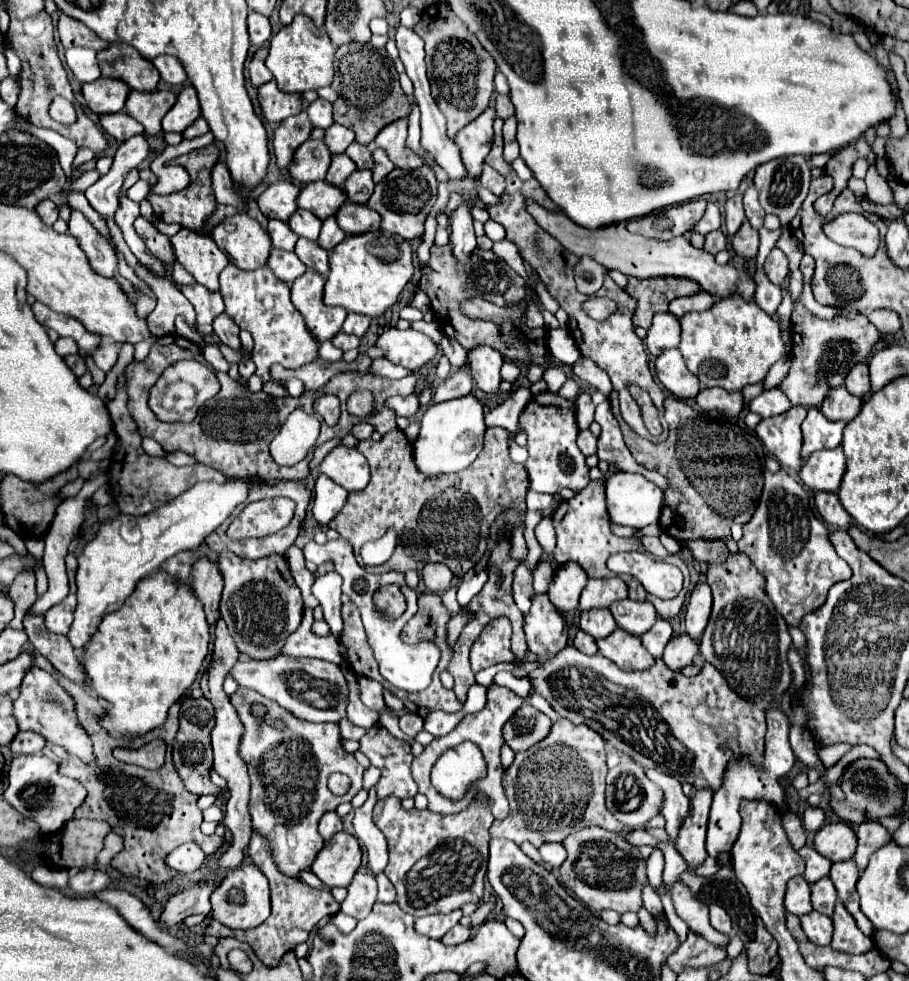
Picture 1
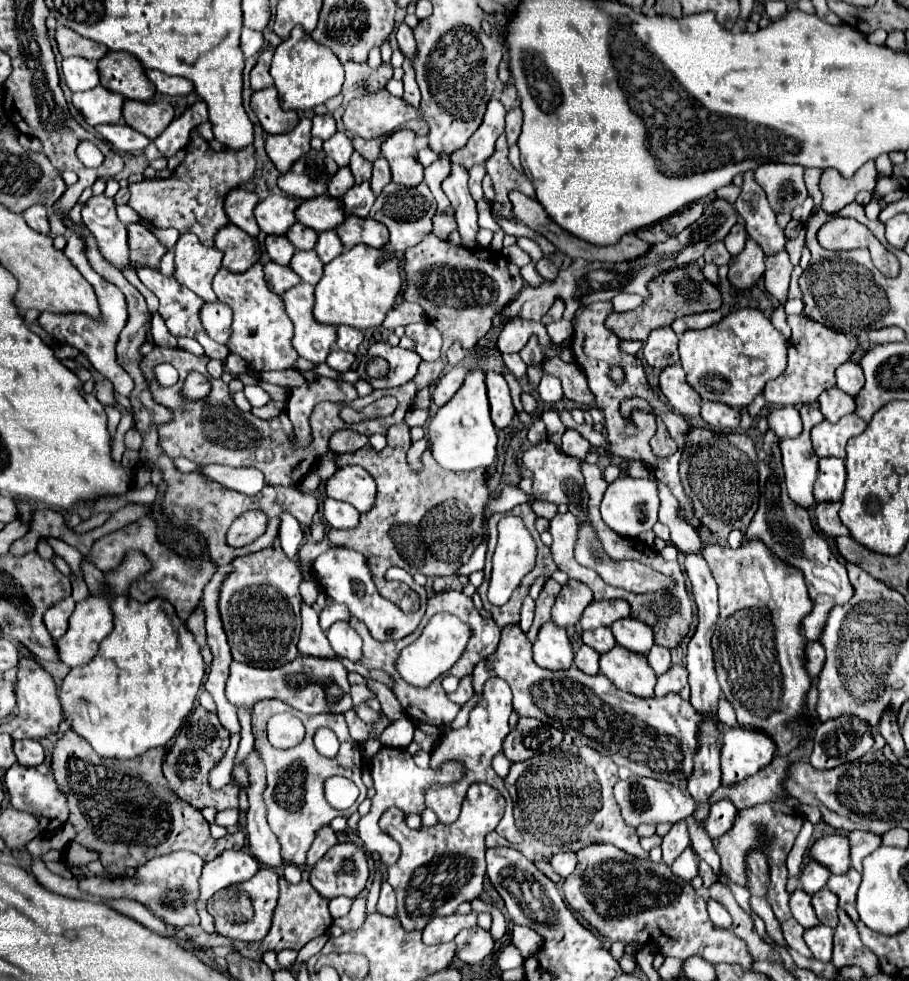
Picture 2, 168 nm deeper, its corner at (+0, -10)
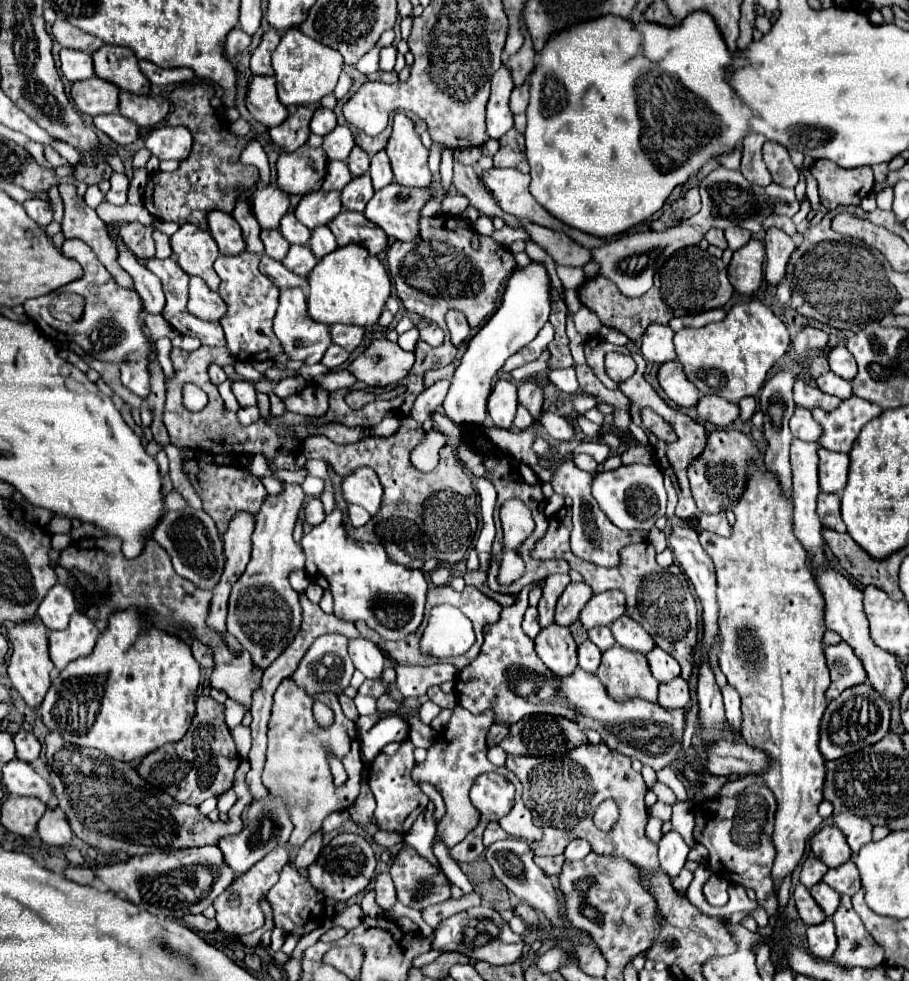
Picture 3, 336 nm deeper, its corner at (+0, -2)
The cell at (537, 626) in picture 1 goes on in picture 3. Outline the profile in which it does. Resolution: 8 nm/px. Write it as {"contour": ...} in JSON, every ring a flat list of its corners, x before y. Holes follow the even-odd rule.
{"contour":[[550,624,536,636,536,654,558,676,568,676,578,666,576,642,566,626]]}

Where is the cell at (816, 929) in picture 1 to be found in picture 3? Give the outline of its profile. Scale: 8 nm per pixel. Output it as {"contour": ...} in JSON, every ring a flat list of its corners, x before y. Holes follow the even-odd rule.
{"contour":[[826,918,822,924,808,926,808,950,812,956,820,960,828,960,836,950,836,936,834,936,834,922,832,918]]}

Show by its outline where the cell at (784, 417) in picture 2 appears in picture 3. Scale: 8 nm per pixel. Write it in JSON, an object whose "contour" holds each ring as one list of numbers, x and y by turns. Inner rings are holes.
{"contour":[[798,406,790,418,790,430,792,430,794,438,808,440,808,442,818,442,818,436,822,434,822,428,818,428,812,414,806,412,804,408,798,408]]}

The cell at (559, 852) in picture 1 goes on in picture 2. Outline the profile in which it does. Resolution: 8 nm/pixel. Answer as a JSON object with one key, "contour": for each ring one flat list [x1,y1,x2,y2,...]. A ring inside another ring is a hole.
{"contour":[[574,852,556,854,556,856,550,860,552,868,554,868,554,870,556,870,556,872,558,872,562,878,566,878,566,876,570,876,570,874,574,872,576,862,578,862,578,858,576,858,576,854,574,854]]}

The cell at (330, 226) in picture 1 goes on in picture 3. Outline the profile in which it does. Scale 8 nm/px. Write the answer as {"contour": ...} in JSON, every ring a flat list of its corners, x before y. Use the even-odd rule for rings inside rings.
{"contour":[[328,226,322,228,314,228,312,230,312,238,310,238,310,250,314,252,314,256,320,260,322,256,334,252,338,248,336,238,332,234,332,230]]}

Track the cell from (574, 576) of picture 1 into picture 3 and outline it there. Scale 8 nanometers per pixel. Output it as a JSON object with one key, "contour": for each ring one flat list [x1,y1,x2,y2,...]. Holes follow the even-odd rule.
{"contour":[[570,582,562,592,562,596,558,598,556,624,570,626,578,618,580,610,586,606,590,596,592,596,592,590,586,582]]}

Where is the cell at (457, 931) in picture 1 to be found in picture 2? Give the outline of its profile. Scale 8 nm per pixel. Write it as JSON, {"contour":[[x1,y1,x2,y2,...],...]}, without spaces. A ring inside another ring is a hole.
{"contour":[[466,928,458,932,454,938,456,942,456,958,460,958,466,964,478,964,494,954,496,940,492,938,490,930,484,928]]}

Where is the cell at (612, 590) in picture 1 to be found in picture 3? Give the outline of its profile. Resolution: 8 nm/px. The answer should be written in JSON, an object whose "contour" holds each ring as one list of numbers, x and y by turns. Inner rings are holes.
{"contour":[[608,590,602,594,594,594,590,602,580,612,580,622,586,630,594,626,608,626,618,616,624,614,624,594,618,590]]}

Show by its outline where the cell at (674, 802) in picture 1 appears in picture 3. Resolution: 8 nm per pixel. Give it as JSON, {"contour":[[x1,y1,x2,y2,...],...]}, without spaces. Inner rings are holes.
{"contour":[[670,830,668,834,664,834,664,838,660,840,660,850,658,850,658,856,660,856,660,868,670,876,670,878,676,878,678,872,684,868,684,862,686,862,686,856,690,852,688,844,682,840,682,836,674,830]]}

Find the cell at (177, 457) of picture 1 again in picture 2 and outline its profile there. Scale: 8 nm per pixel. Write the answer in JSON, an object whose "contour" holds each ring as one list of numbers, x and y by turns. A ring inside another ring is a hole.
{"contour":[[204,466,200,470,208,478,228,486,230,490,238,490,242,494,258,494,264,486,264,476,256,468,226,468,226,466]]}

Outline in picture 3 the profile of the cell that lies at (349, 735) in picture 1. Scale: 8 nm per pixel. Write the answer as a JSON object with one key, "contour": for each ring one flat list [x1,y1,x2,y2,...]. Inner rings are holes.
{"contour":[[342,694,342,696,338,696,340,698,340,706,342,706,342,710,344,710,344,716,346,718,350,718,350,720,358,720,358,710,356,710,356,704,354,704,354,700,352,698,348,698,346,694]]}

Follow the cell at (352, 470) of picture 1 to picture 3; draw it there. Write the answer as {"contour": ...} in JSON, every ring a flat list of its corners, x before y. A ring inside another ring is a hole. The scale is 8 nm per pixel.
{"contour":[[364,466,364,468,356,468,350,476,344,476,342,496,346,502,358,504,374,516,382,500,382,486,376,472]]}

